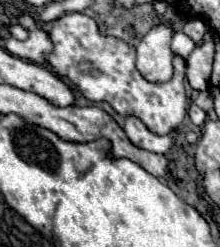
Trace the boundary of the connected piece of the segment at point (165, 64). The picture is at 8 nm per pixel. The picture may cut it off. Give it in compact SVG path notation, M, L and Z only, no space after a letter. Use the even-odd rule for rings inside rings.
M168 21L154 25L136 47L136 69L154 83L164 83L172 77L172 27Z

